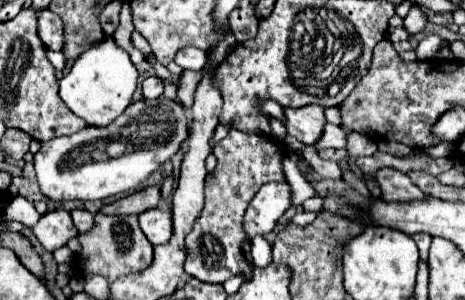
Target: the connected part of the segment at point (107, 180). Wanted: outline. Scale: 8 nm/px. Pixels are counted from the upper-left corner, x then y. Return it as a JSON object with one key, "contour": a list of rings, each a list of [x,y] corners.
{"contour":[[[141,98],[137,102],[131,102],[125,108],[125,112],[119,118],[115,118],[109,126],[87,126],[85,130],[79,130],[71,136],[59,136],[49,142],[41,142],[39,152],[33,156],[33,164],[35,164],[35,172],[37,172],[37,180],[39,180],[43,196],[51,200],[103,200],[103,198],[139,188],[163,162],[171,160],[173,154],[185,142],[185,126],[189,126],[187,120],[183,118],[181,102],[173,102],[173,106],[169,106],[169,110],[173,110],[173,118],[179,118],[179,116],[181,118],[177,120],[177,134],[173,134],[173,142],[169,142],[165,150],[137,150],[133,154],[123,154],[121,158],[115,158],[115,160],[83,162],[81,166],[79,166],[79,158],[73,158],[73,154],[77,154],[77,150],[83,150],[85,144],[97,142],[97,138],[113,138],[113,134],[117,134],[117,130],[125,126],[129,118],[137,118],[141,110],[149,110],[149,102],[153,100]]]}

